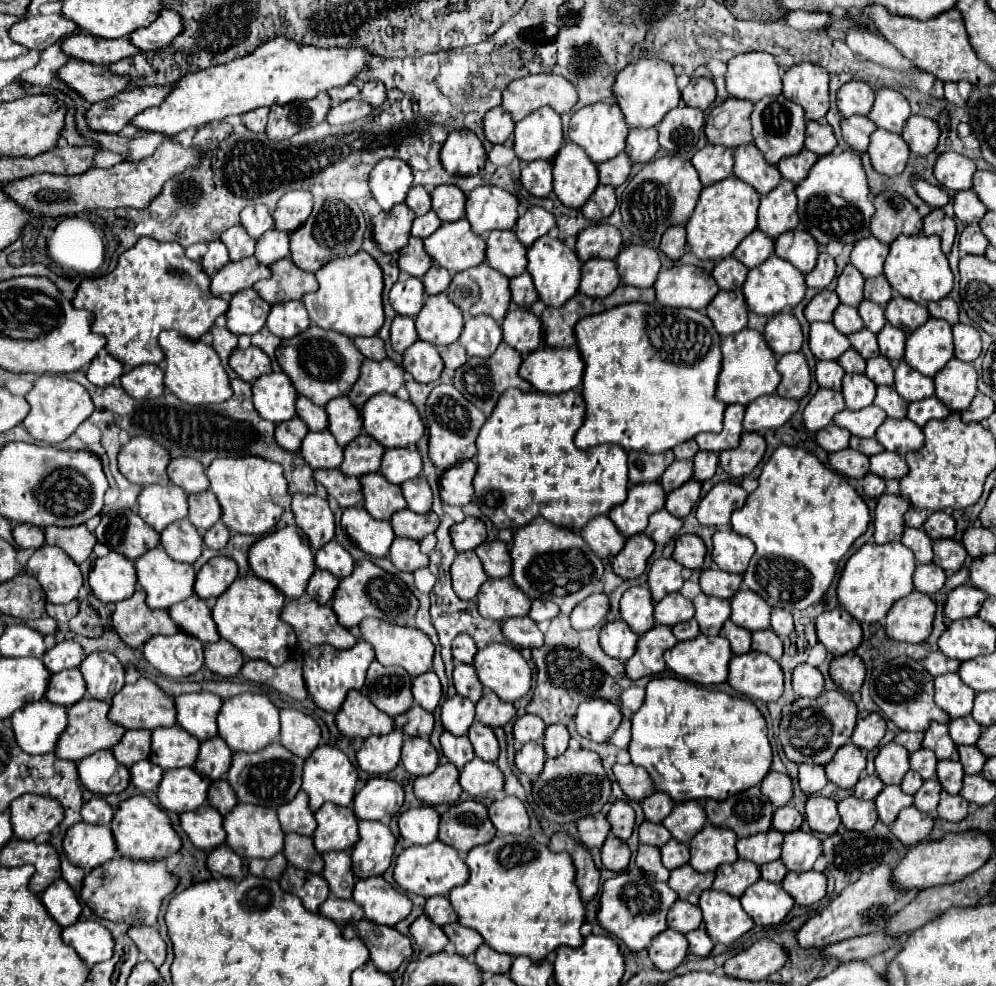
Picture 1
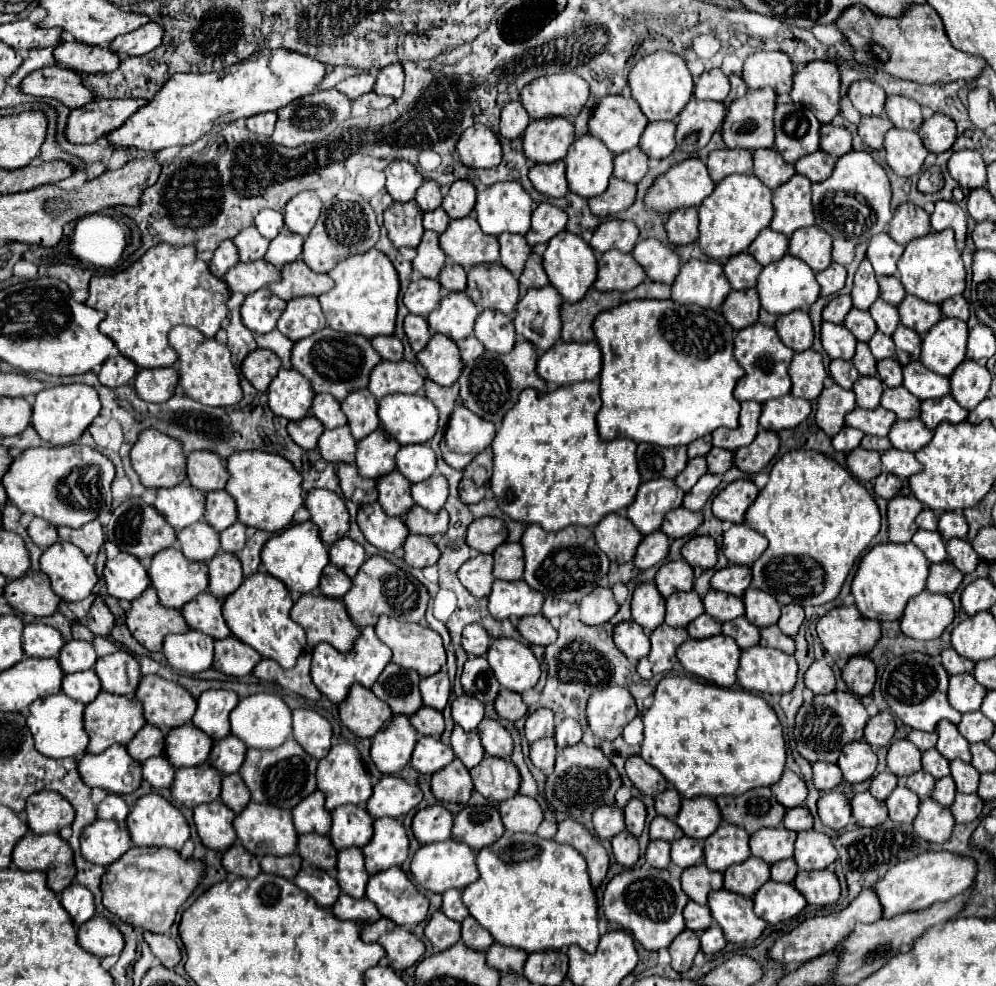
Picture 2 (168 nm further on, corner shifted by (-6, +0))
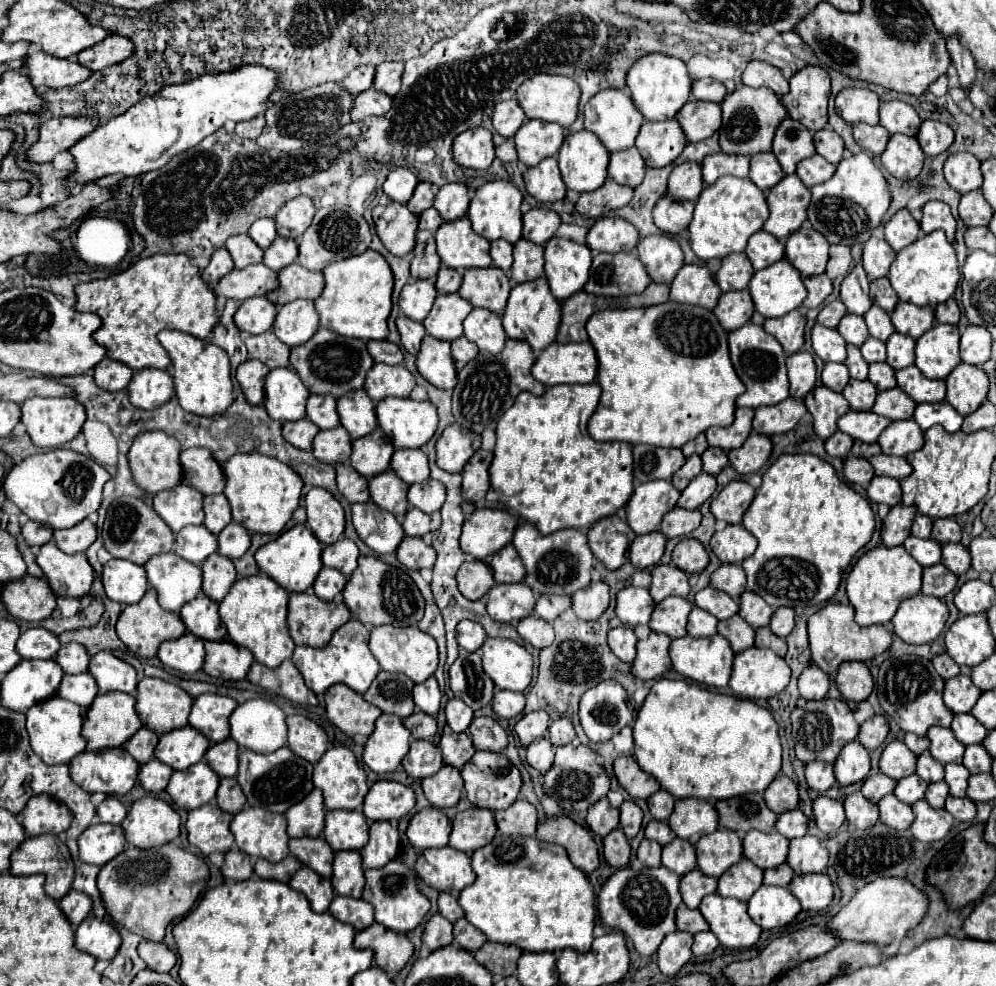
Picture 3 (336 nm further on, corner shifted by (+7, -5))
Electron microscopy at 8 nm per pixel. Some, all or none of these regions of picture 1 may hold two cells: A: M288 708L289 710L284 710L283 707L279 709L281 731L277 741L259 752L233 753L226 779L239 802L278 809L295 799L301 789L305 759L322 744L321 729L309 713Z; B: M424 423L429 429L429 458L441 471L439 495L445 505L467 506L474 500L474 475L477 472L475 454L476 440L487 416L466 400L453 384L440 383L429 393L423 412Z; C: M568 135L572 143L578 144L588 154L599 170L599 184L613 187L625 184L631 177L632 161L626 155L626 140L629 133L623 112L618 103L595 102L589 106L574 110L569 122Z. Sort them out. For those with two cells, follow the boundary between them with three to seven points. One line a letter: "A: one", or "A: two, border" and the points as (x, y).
A: two, border (278, 739), (287, 749), (304, 759)
B: two, border (473, 458), (462, 459), (442, 472)
C: two, border (623, 151), (610, 158), (597, 165)

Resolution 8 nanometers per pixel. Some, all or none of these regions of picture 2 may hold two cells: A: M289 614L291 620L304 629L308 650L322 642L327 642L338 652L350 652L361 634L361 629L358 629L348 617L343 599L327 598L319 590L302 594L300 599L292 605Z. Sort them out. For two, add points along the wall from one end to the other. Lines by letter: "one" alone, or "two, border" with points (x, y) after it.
A: one

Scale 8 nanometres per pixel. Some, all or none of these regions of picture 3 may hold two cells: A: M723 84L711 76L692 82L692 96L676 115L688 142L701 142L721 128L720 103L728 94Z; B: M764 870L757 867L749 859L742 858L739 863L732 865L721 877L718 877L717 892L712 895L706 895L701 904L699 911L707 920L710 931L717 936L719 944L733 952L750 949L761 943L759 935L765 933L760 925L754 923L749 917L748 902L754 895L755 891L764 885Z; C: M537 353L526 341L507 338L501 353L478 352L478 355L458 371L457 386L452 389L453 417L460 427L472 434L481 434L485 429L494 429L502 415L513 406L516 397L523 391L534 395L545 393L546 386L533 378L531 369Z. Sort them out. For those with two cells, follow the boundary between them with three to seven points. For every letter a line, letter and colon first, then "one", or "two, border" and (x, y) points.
A: two, border (691, 97), (705, 100), (719, 103)
B: two, border (715, 892), (731, 897), (747, 902)
C: one

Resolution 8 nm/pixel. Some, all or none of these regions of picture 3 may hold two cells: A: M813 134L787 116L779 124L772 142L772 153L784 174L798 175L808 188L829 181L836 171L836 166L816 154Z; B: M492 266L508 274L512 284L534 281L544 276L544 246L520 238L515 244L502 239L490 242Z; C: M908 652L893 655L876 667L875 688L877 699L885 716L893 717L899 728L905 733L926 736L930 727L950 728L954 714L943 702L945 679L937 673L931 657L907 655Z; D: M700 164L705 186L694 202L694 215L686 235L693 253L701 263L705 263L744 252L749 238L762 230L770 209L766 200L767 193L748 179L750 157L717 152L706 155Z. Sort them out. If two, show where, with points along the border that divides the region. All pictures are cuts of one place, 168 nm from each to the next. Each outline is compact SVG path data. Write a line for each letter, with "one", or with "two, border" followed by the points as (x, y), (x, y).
A: two, border (816, 154), (804, 158), (795, 167), (796, 173)
B: two, border (513, 244), (513, 259), (509, 274)
C: one
D: two, border (747, 178), (738, 177), (733, 174), (724, 174), (712, 183), (705, 185)

